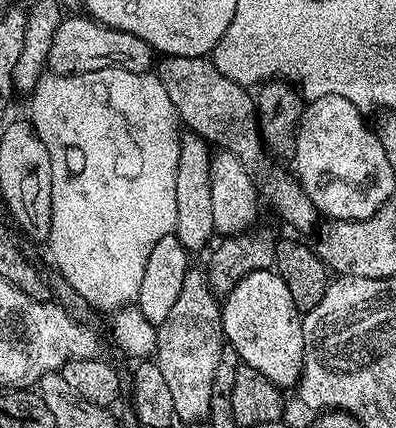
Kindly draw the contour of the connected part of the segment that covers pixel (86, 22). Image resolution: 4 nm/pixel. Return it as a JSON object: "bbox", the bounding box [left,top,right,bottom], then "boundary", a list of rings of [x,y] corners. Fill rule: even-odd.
{"bbox":[48,16,156,75],"boundary":[[[67,16],[54,32],[48,69],[54,75],[91,73],[101,69],[123,69],[133,73],[149,73],[156,65],[156,51],[144,39],[128,31],[101,25],[89,16]]]}

